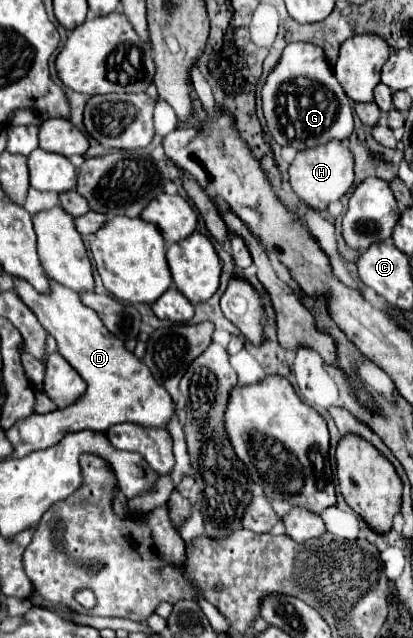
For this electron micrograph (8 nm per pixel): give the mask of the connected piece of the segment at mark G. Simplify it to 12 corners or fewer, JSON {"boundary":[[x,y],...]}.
{"boundary":[[320,46],[284,48],[262,88],[280,146],[352,134],[352,106]]}

